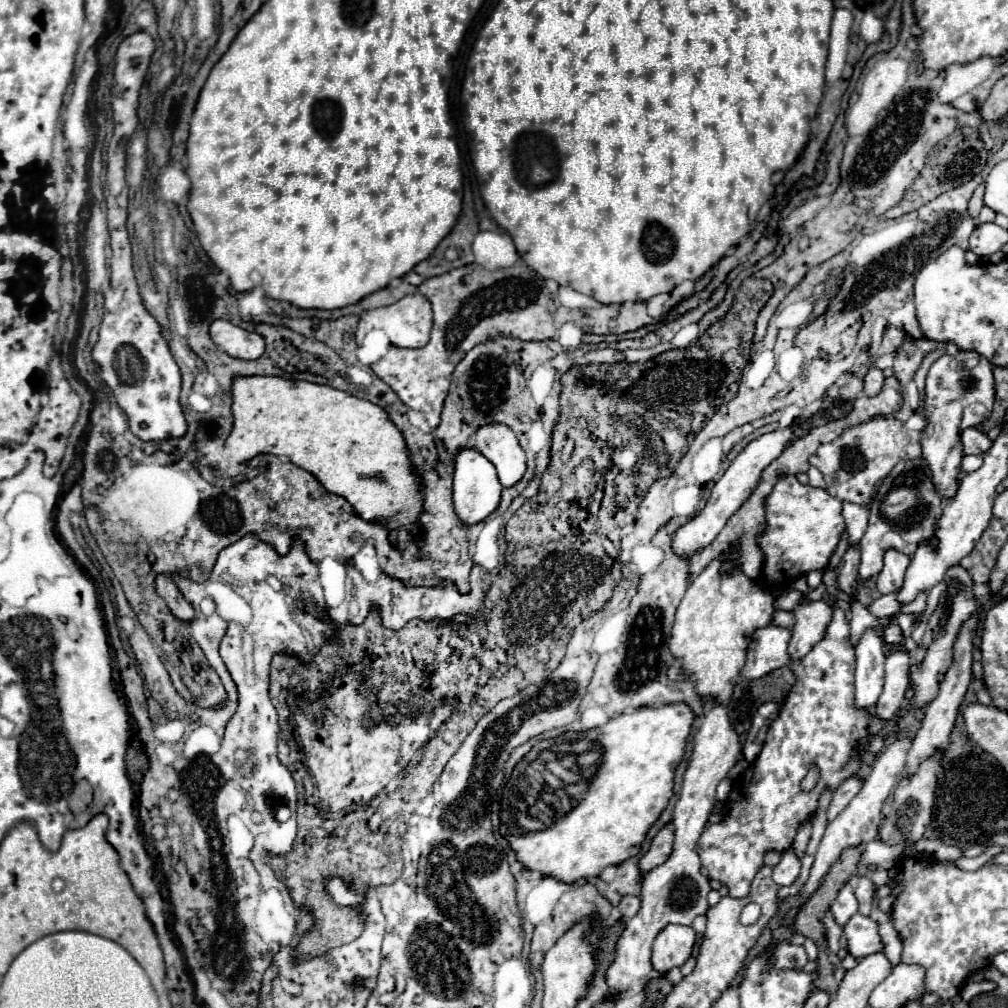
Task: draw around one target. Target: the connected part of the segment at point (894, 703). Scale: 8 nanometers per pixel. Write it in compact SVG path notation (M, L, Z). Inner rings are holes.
M894 647L886 657L884 691L876 703L876 717L880 717L882 721L894 719L904 703L904 693L910 683L910 661L910 651L906 651L904 647Z

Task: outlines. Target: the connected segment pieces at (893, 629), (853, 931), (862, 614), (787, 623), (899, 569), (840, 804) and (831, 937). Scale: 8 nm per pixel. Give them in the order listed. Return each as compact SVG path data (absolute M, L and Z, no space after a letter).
M890 617L890 623L884 629L884 641L890 643L890 645L898 645L902 641L902 633L900 633L900 629L896 625L896 617Z
M856 913L848 921L848 925L844 927L844 935L848 939L848 951L856 959L878 953L884 947L880 933L878 933L878 923L860 913Z
M854 601L852 603L852 619L850 619L850 639L852 639L852 645L858 643L858 639L862 637L862 633L868 629L868 627L878 627L880 621L884 619L878 619L874 617L862 603Z
M778 611L778 613L774 613L774 625L792 629L794 627L794 613L792 611Z
M888 549L884 555L884 569L876 579L876 589L882 595L896 593L902 587L902 579L906 575L906 567L910 565L910 555L904 555L896 549Z
M848 777L836 791L834 791L834 797L832 797L832 803L830 803L830 809L828 809L828 821L832 821L836 815L840 815L846 805L850 803L850 799L860 791L862 787L862 779L860 777Z
M828 913L824 917L824 925L826 925L826 937L828 937L828 947L832 949L832 953L838 953L840 949L840 937L842 937L842 929L838 927L838 923L832 919L832 913Z

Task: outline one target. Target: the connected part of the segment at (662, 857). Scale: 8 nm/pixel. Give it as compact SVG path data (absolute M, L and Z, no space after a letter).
M668 825L668 827L664 827L664 829L658 831L658 835L654 837L648 853L640 859L640 869L642 869L642 873L648 873L648 871L652 871L654 867L662 865L662 863L670 857L672 845L674 845L674 827Z

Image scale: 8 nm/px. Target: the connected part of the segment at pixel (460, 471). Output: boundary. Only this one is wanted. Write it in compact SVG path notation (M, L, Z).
M464 449L456 455L454 465L454 509L464 525L474 525L484 521L490 513L494 513L500 505L502 485L498 483L498 475L494 465L476 449Z

